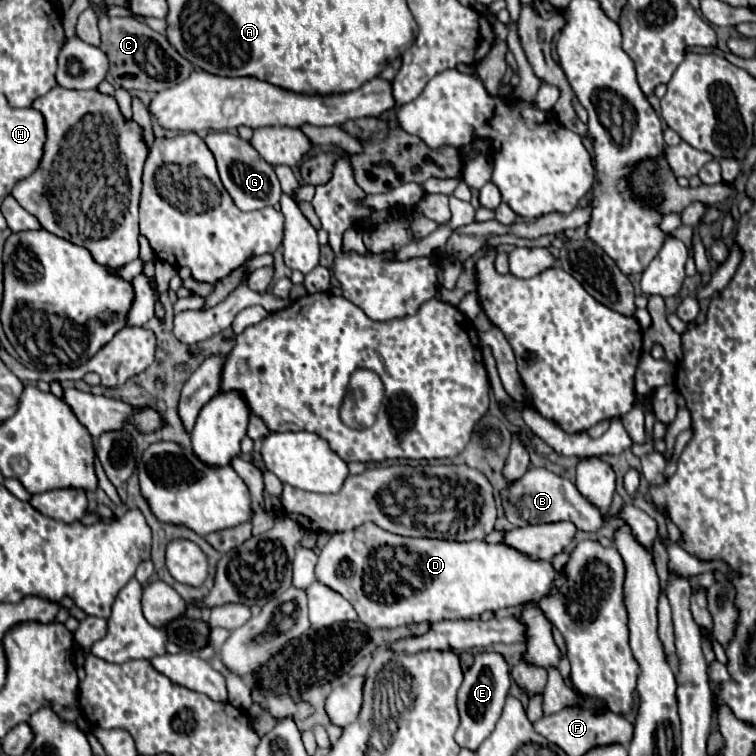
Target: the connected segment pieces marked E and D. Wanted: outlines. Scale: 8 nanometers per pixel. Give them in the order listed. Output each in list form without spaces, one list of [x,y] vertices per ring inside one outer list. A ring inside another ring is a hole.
[[[478,652],[474,664],[466,670],[464,682],[458,690],[458,710],[460,710],[460,726],[456,730],[456,742],[470,750],[476,750],[482,740],[492,732],[496,720],[500,718],[504,698],[508,694],[512,676],[510,668],[502,654],[498,652]]]
[[[364,522],[350,532],[332,534],[320,550],[316,564],[316,578],[328,588],[342,594],[358,612],[358,618],[368,628],[396,628],[414,622],[442,622],[460,618],[478,618],[486,610],[500,610],[510,606],[540,604],[542,598],[554,596],[568,580],[564,568],[556,570],[550,560],[532,560],[508,544],[488,544],[484,540],[450,542],[434,538],[406,538]]]

